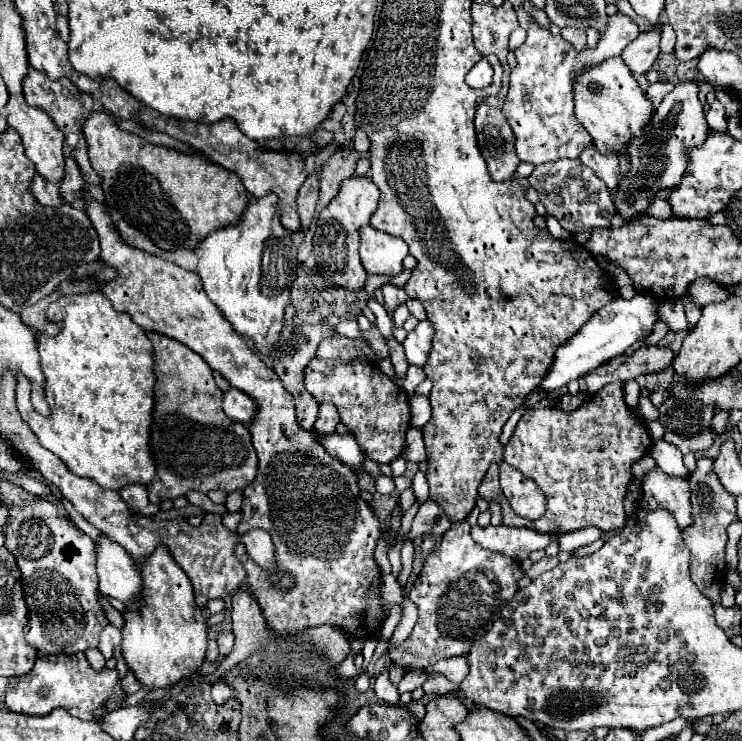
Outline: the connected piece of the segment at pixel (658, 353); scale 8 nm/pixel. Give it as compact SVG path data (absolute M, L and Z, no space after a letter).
M643 346L639 350L635 350L631 356L621 354L613 360L607 360L605 364L601 364L597 370L589 372L583 376L589 394L597 394L605 384L611 384L613 380L633 380L641 374L651 374L651 372L659 372L671 366L673 362L673 352L665 346Z

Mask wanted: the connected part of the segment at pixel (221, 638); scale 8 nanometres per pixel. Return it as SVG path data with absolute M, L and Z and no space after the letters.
M217 632L217 646L219 646L219 654L229 654L233 650L233 640L235 636L231 632Z

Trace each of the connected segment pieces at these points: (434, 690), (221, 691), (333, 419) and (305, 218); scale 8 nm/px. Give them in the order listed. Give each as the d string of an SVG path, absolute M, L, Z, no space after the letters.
M431 674L427 678L427 682L423 684L423 690L425 690L425 698L435 698L435 696L441 696L441 694L453 694L455 690L455 696L459 692L457 684L449 682L443 674Z
M223 680L213 682L213 700L215 702L223 702L223 700L227 700L231 696L233 696L233 690Z
M329 402L319 404L319 416L317 416L315 428L321 434L333 434L337 424L339 424L339 412L337 412L337 408L333 404L329 404Z
M307 176L307 180L303 182L303 186L299 190L299 198L297 198L303 230L307 230L307 226L313 220L317 200L319 200L319 178L317 176Z

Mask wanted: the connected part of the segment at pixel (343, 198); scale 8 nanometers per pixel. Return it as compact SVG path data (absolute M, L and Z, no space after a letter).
M353 176L341 184L339 194L329 202L329 206L319 214L319 226L313 236L313 248L317 266L325 280L339 288L359 290L365 286L367 272L359 260L359 228L369 224L371 214L379 202L379 188L367 176Z

